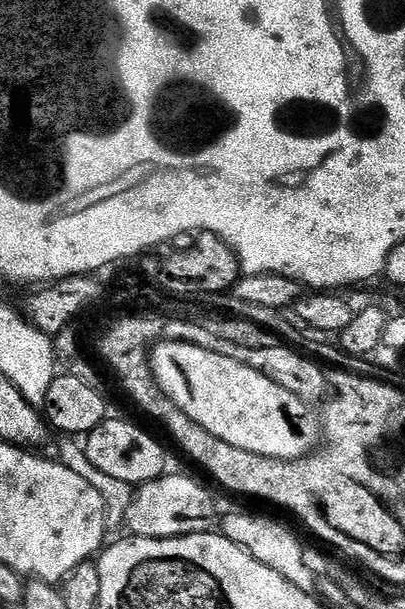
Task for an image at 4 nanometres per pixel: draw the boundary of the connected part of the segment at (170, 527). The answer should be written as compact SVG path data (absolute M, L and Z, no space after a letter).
M167 473L156 481L143 484L135 494L125 515L125 526L133 536L168 539L180 535L205 534L213 527L216 505L211 493L186 475Z

